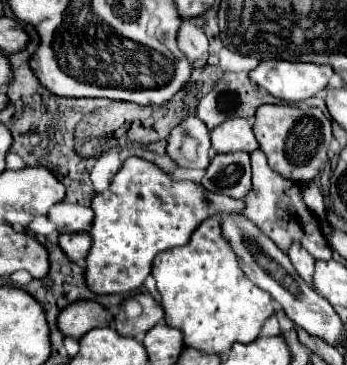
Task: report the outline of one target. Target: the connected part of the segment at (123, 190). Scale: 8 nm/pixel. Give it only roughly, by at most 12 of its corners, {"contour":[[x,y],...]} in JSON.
{"contour":[[128,157],[96,193],[86,287],[136,291],[152,259],[244,201]]}

